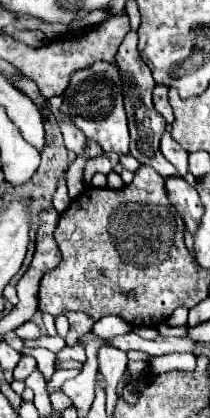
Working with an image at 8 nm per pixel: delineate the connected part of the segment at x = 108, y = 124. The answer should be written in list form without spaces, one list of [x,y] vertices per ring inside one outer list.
[[[115,104],[111,112],[107,112],[107,120],[75,120],[71,116],[75,126],[79,126],[85,136],[97,140],[105,152],[117,152],[117,154],[129,154],[129,130],[127,130],[127,118],[125,110]]]

